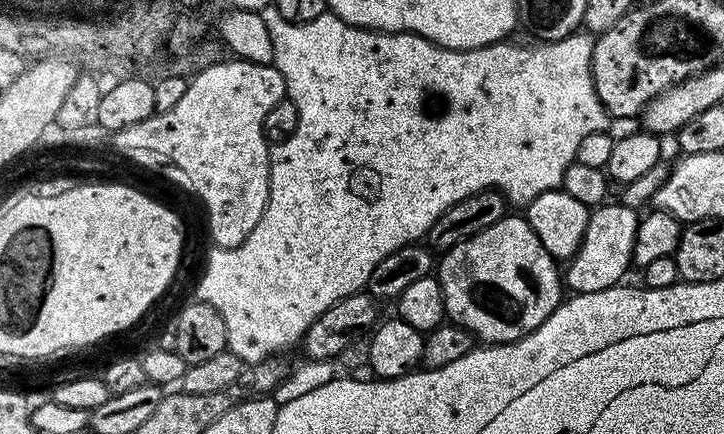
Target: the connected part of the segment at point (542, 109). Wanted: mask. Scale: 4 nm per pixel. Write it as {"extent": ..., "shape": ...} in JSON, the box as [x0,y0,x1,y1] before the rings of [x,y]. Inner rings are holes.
{"extent":[196,8,610,366],"shape":[[[262,8],[259,13],[262,21],[266,24],[266,29],[270,32],[270,40],[273,42],[272,63],[275,64],[276,69],[282,74],[287,99],[292,100],[298,110],[298,126],[294,126],[294,134],[290,134],[290,138],[286,138],[286,142],[271,145],[270,167],[268,169],[268,205],[258,222],[258,226],[254,226],[254,230],[250,230],[246,242],[242,242],[236,248],[216,248],[212,250],[212,253],[208,256],[208,265],[205,266],[204,273],[200,276],[200,285],[196,288],[197,294],[200,295],[197,296],[199,303],[214,306],[214,310],[218,310],[218,314],[222,314],[222,322],[226,322],[227,351],[233,352],[239,360],[243,360],[245,365],[248,366],[258,363],[259,360],[265,360],[270,356],[277,355],[281,350],[284,350],[280,348],[288,348],[291,344],[299,345],[307,334],[308,329],[310,329],[311,324],[324,311],[330,310],[337,302],[346,299],[348,295],[354,295],[356,292],[367,289],[369,278],[385,258],[390,254],[394,254],[394,250],[405,248],[408,244],[423,241],[427,237],[430,226],[434,226],[434,222],[438,222],[438,218],[442,218],[442,214],[446,214],[446,210],[450,210],[450,206],[458,206],[458,202],[462,202],[462,198],[470,198],[470,194],[478,194],[487,188],[494,188],[502,193],[509,205],[520,204],[520,206],[527,206],[534,198],[538,198],[538,194],[557,191],[564,183],[566,170],[575,161],[578,154],[578,145],[589,134],[606,132],[610,128],[610,125],[608,125],[610,123],[609,114],[598,98],[596,87],[594,86],[594,78],[592,77],[592,51],[596,41],[584,30],[577,30],[571,36],[561,40],[533,43],[533,48],[523,48],[520,44],[508,44],[512,42],[501,42],[488,44],[485,48],[466,48],[461,50],[459,48],[442,48],[439,44],[432,44],[426,38],[414,35],[413,32],[373,32],[371,28],[355,28],[353,24],[348,24],[345,20],[340,20],[337,16],[331,14],[319,16],[305,24],[291,24],[290,21],[282,18],[282,14],[278,9],[274,12],[265,12]]]}

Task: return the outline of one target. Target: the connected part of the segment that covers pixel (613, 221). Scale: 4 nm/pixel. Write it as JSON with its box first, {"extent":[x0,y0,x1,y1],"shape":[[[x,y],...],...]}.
{"extent":[562,202,639,294],"shape":[[[605,202],[591,209],[586,234],[562,272],[567,291],[572,294],[594,294],[598,290],[617,287],[623,281],[620,279],[627,274],[628,268],[633,267],[634,238],[638,234],[639,225],[637,209],[619,202]]]}

